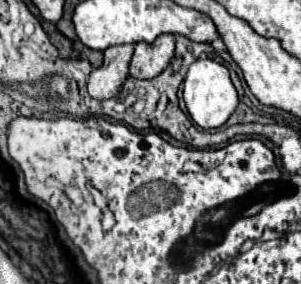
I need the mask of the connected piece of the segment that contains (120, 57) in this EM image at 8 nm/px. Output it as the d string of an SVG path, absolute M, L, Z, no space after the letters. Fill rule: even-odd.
M121 44L121 46L109 46L105 52L103 66L95 68L89 76L89 96L97 100L105 98L115 98L121 88L125 78L129 76L129 60L133 54L131 44Z

